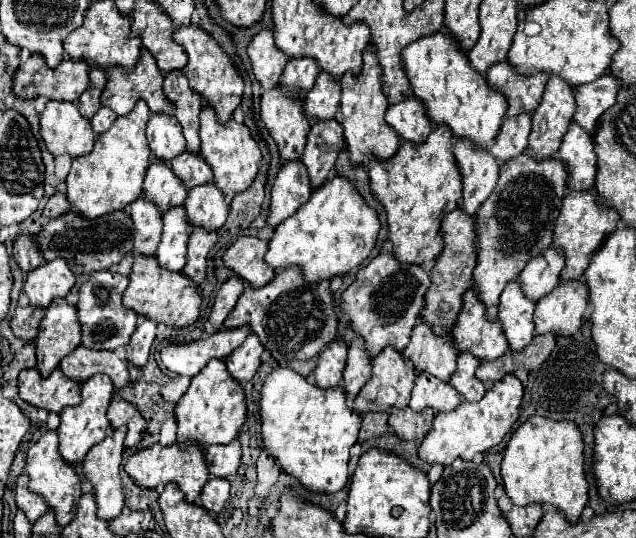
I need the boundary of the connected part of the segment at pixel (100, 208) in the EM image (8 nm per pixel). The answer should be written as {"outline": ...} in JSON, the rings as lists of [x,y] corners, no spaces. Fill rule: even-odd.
{"outline":[[[137,102],[131,114],[117,118],[113,126],[97,138],[93,150],[87,156],[79,156],[73,160],[67,176],[67,200],[75,214],[93,220],[123,210],[127,204],[135,202],[141,196],[143,178],[151,164],[151,150],[147,150],[145,138],[147,120],[147,104]]]}

